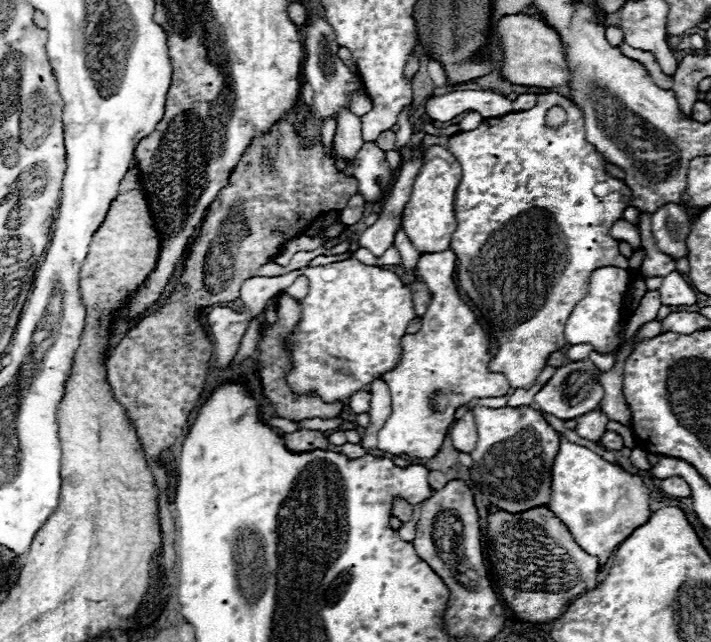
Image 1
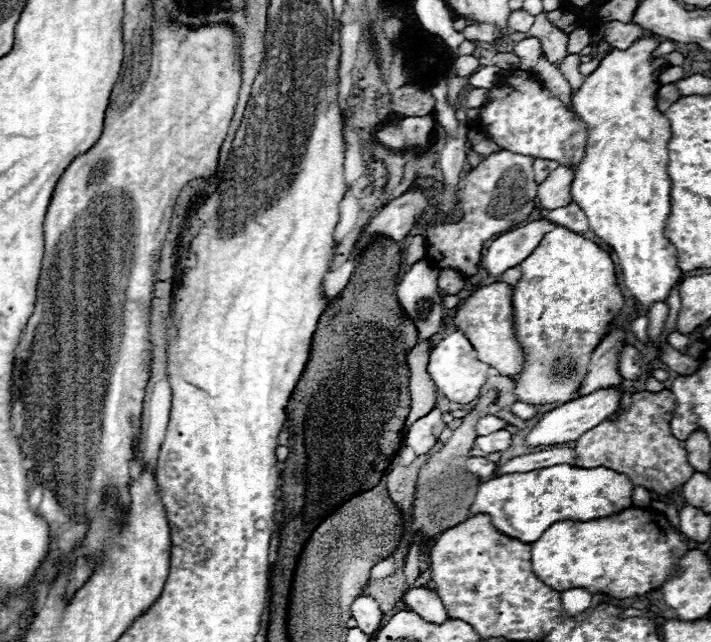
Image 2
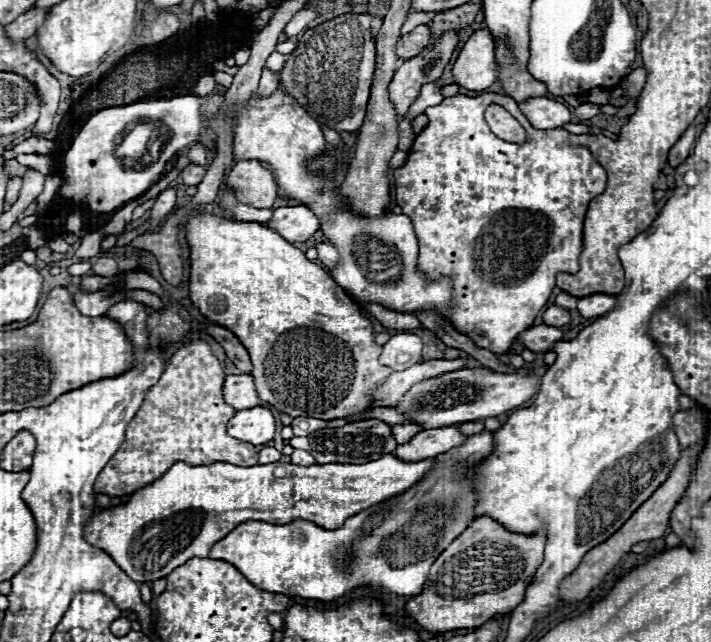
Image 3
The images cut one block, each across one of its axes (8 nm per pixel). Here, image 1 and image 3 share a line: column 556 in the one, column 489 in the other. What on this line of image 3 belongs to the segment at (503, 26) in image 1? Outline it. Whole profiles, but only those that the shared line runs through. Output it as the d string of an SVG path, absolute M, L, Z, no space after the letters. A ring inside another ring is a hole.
M476 30L468 38L452 68L452 76L466 90L486 90L496 82L494 40L488 30Z

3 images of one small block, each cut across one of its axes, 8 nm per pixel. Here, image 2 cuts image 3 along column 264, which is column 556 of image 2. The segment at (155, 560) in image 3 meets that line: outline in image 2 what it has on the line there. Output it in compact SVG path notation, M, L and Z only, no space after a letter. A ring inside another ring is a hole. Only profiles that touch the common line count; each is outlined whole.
M554 464L530 472L514 472L482 482L470 506L472 514L488 514L496 530L520 542L536 542L554 522L576 520L586 522L610 516L632 504L632 482L628 476L610 468L576 468L570 464Z

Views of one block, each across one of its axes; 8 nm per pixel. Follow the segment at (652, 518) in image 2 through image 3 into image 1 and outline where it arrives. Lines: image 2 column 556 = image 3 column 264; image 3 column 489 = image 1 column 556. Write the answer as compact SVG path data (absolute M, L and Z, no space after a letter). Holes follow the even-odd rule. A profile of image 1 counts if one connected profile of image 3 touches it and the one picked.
M476 406L472 408L476 426L478 426L478 442L476 448L470 452L474 464L470 468L472 480L482 488L480 492L486 494L492 506L498 510L510 512L510 514L520 514L532 508L548 506L550 494L552 494L552 464L554 458L560 450L560 434L544 420L544 416L534 410L534 408L484 408Z

